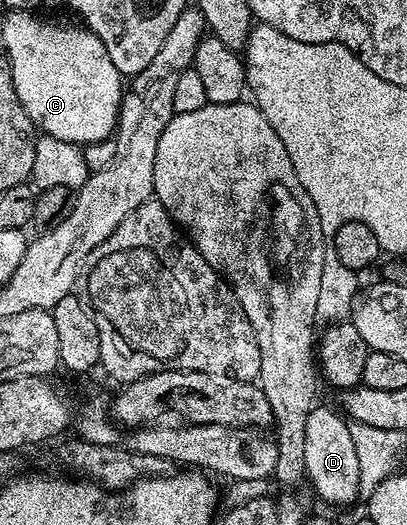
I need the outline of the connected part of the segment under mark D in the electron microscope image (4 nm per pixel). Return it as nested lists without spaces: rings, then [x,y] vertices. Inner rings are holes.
[[[317,404],[308,412],[305,422],[303,472],[325,501],[331,504],[349,504],[361,491],[359,463],[348,421],[337,410],[336,412],[322,404]]]

